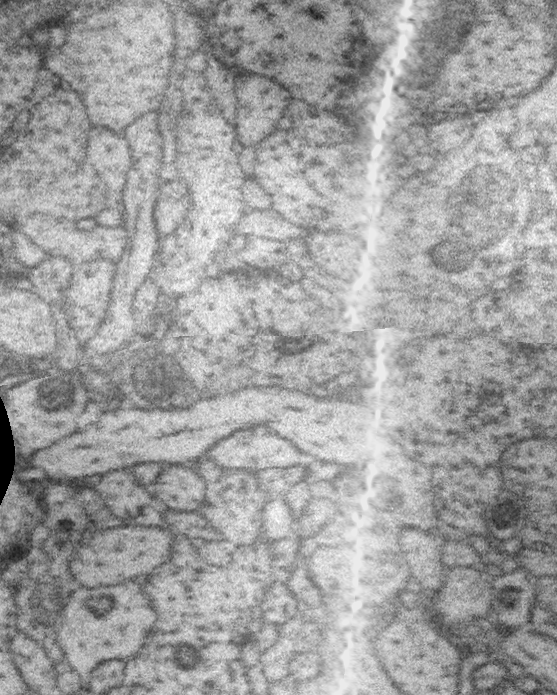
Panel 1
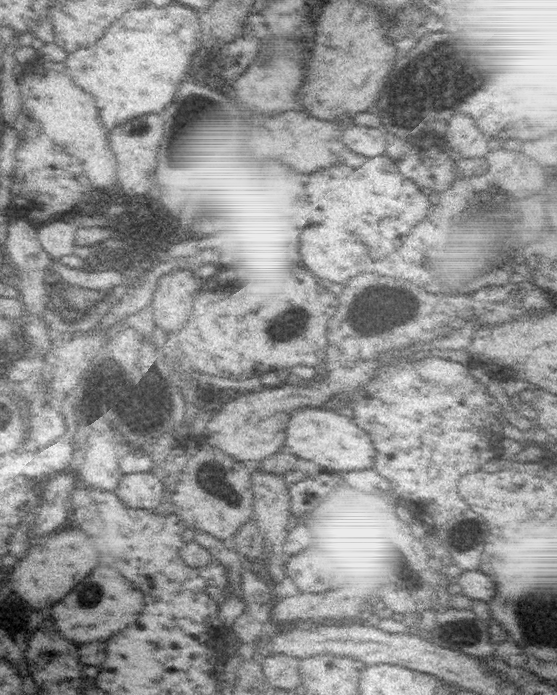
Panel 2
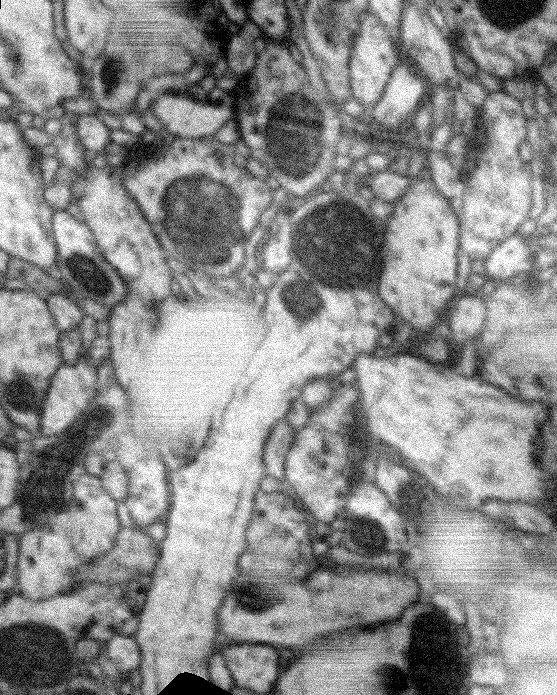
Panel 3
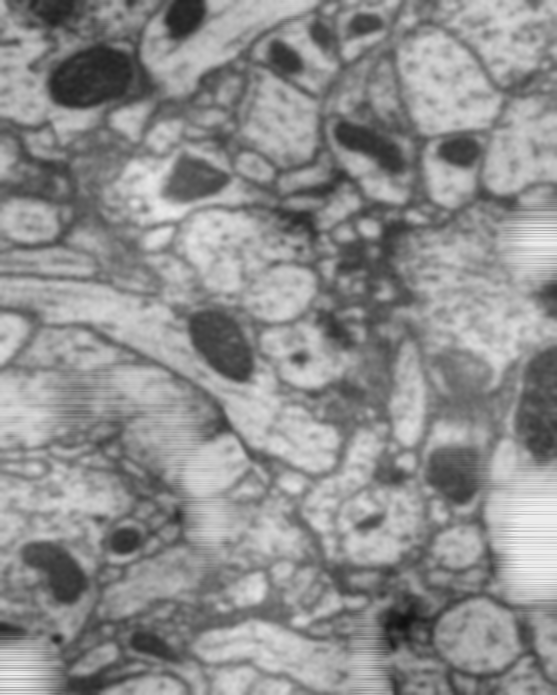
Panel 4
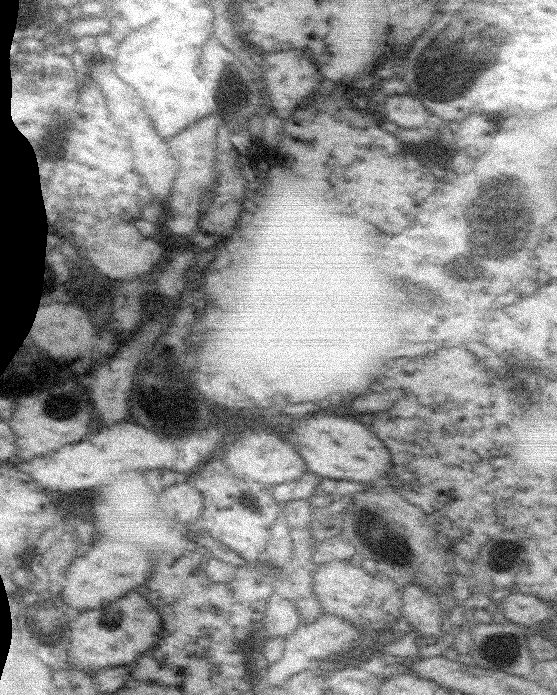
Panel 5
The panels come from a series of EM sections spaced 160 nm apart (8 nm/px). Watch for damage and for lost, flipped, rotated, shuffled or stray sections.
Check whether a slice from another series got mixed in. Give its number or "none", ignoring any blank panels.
3

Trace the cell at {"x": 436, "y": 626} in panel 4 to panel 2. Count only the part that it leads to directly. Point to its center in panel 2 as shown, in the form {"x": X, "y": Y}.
{"x": 103, "y": 605}

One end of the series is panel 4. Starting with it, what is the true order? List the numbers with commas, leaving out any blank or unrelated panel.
4, 2, 5, 1

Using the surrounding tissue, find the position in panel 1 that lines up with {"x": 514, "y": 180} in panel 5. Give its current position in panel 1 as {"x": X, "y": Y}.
{"x": 497, "y": 166}

